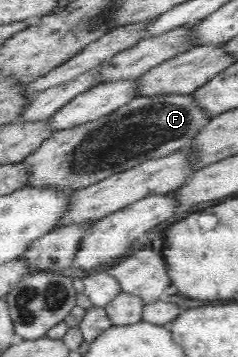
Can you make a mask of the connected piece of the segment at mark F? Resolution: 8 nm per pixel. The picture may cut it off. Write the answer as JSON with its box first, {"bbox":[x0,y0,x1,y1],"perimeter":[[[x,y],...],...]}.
{"bbox":[25,92,213,188],"perimeter":[[[157,92],[119,107],[107,115],[60,129],[49,141],[25,160],[33,164],[29,184],[67,184],[75,188],[135,167],[146,159],[167,155],[177,148],[192,145],[203,127],[213,119],[209,108],[201,106],[192,92]]]}

